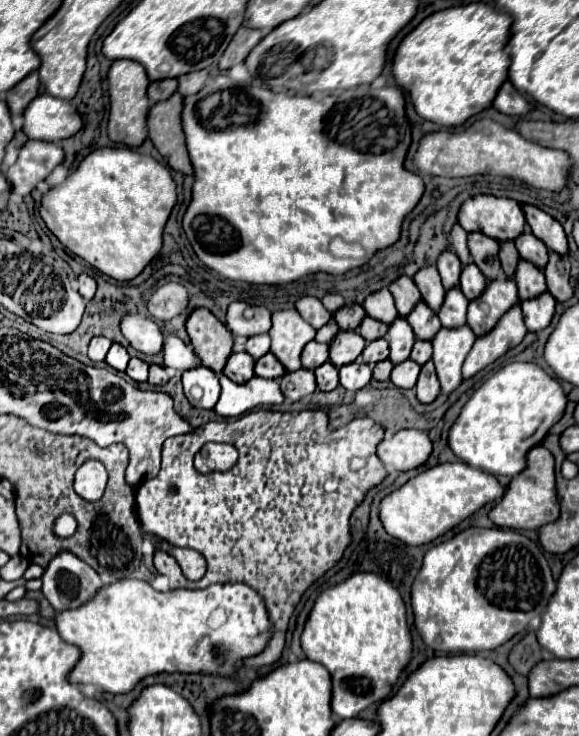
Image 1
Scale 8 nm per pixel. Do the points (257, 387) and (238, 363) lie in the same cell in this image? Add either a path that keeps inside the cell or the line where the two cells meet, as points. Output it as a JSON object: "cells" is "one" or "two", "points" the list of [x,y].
{"cells":"two","points":[[222,373],[229,380],[239,384],[244,384],[256,375]]}

